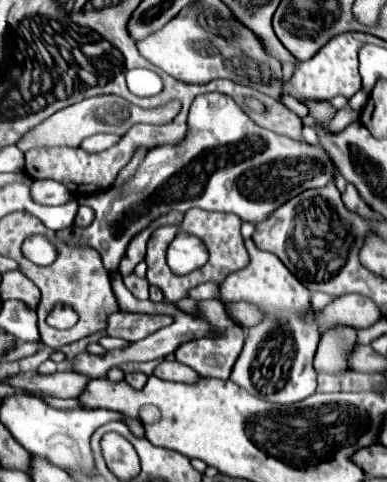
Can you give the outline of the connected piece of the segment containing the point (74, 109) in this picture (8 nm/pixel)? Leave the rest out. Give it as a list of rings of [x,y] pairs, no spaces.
[[[95,96],[95,98],[85,98],[73,106],[67,106],[59,112],[55,112],[53,116],[49,116],[43,124],[39,124],[37,128],[33,128],[29,134],[25,134],[21,138],[21,142],[17,144],[23,152],[27,152],[29,148],[35,146],[79,146],[83,138],[99,134],[99,132],[109,132],[109,134],[125,134],[129,126],[137,124],[137,122],[157,122],[157,125],[166,124],[173,120],[179,113],[181,104],[178,100],[173,100],[165,106],[155,109],[143,108],[127,108],[127,100],[119,98],[119,96]]]

